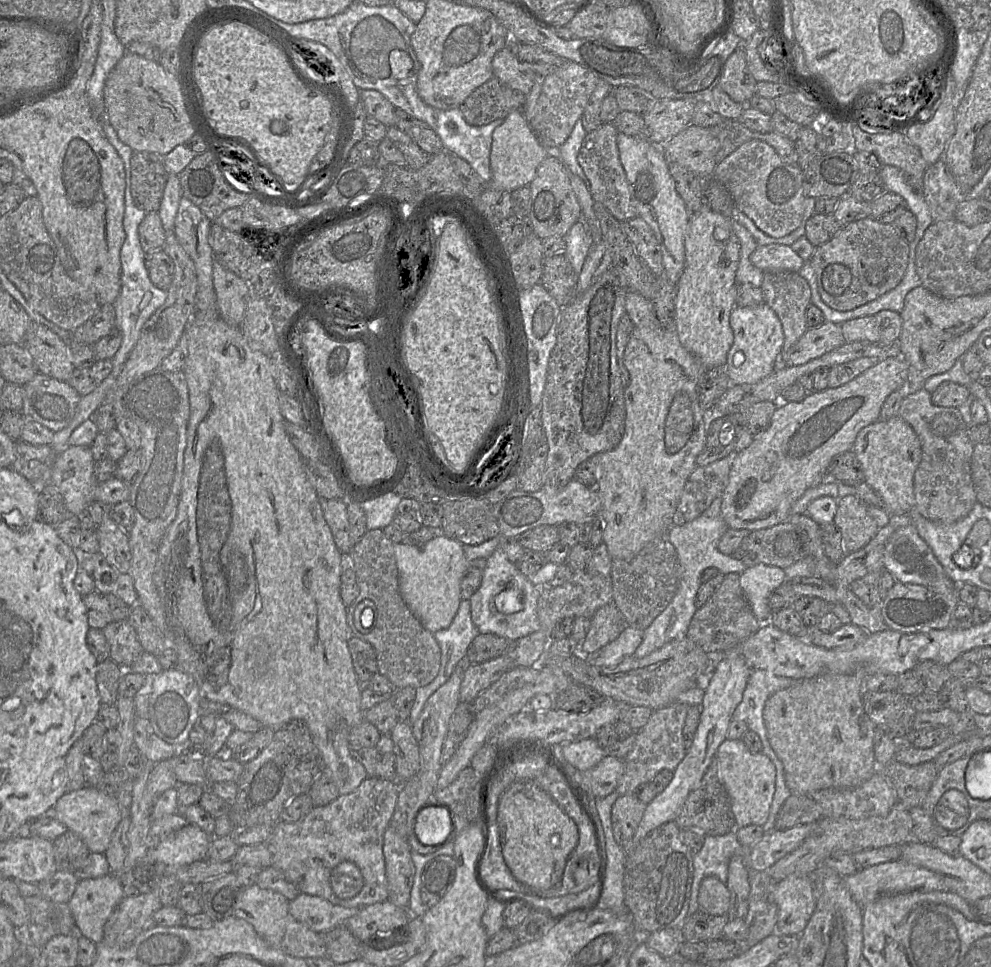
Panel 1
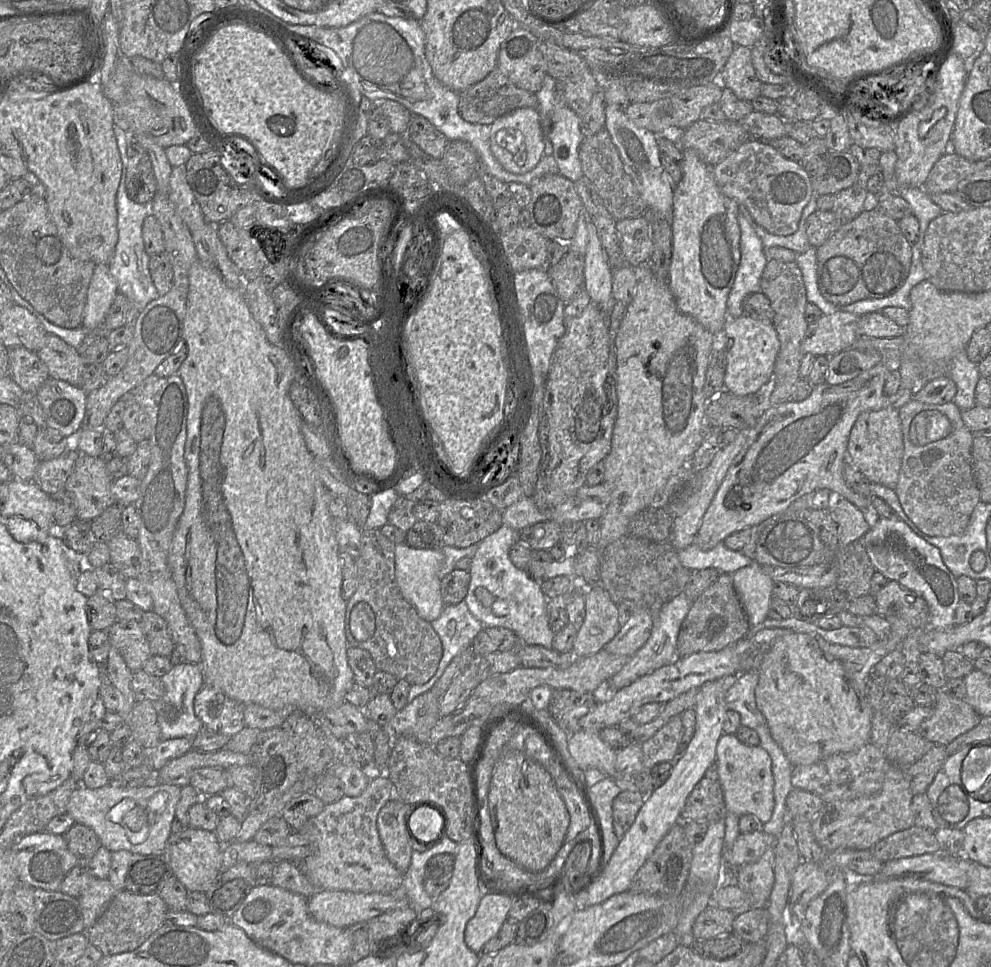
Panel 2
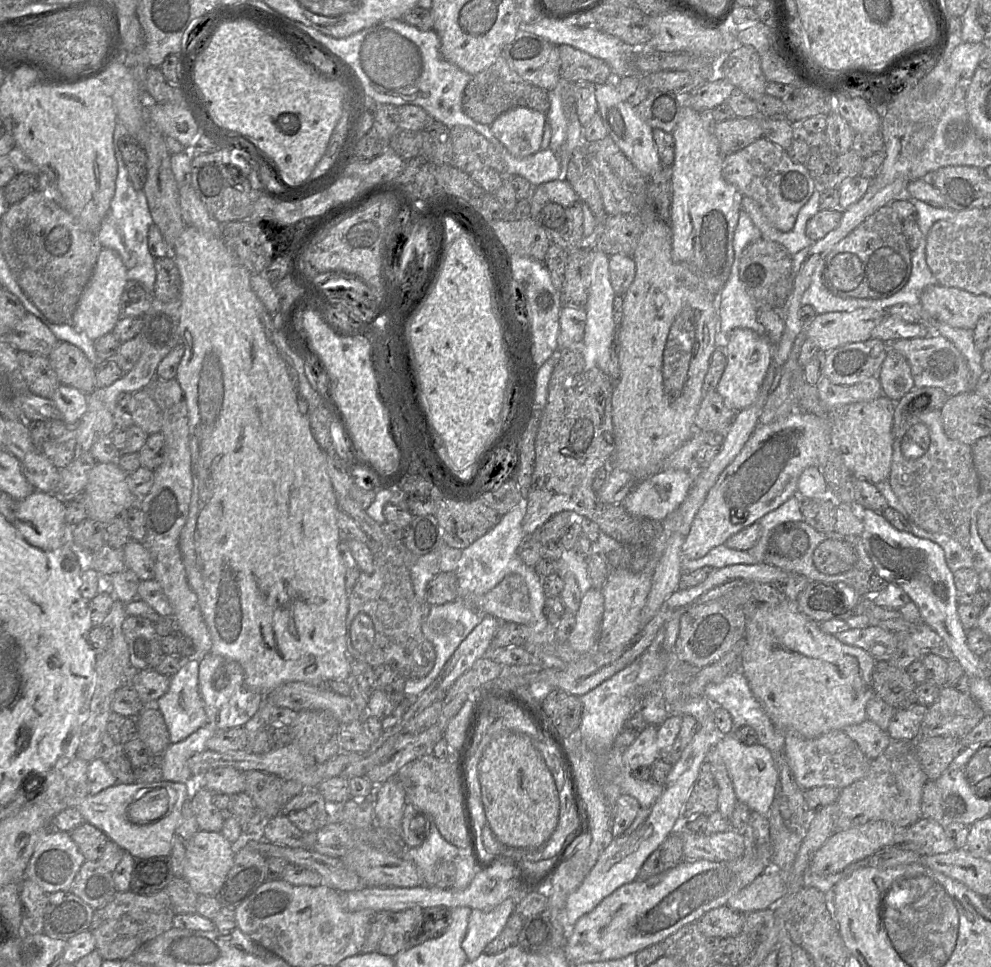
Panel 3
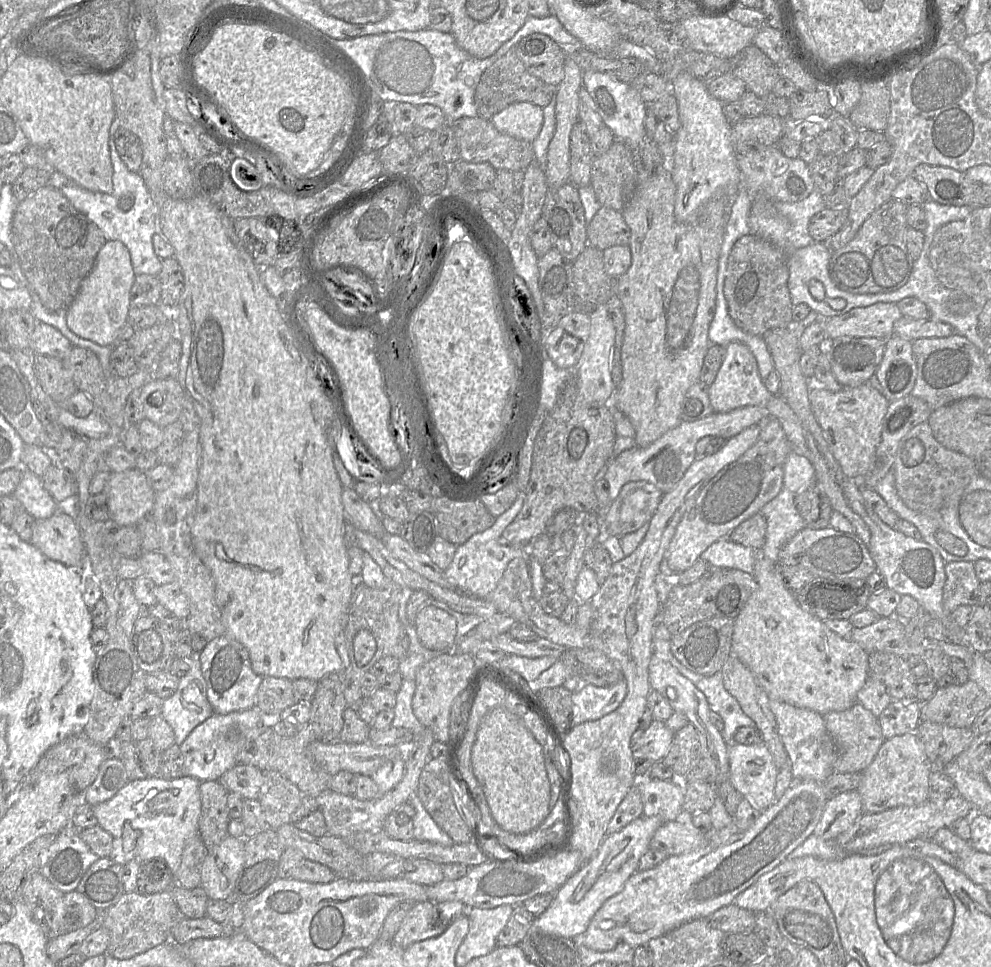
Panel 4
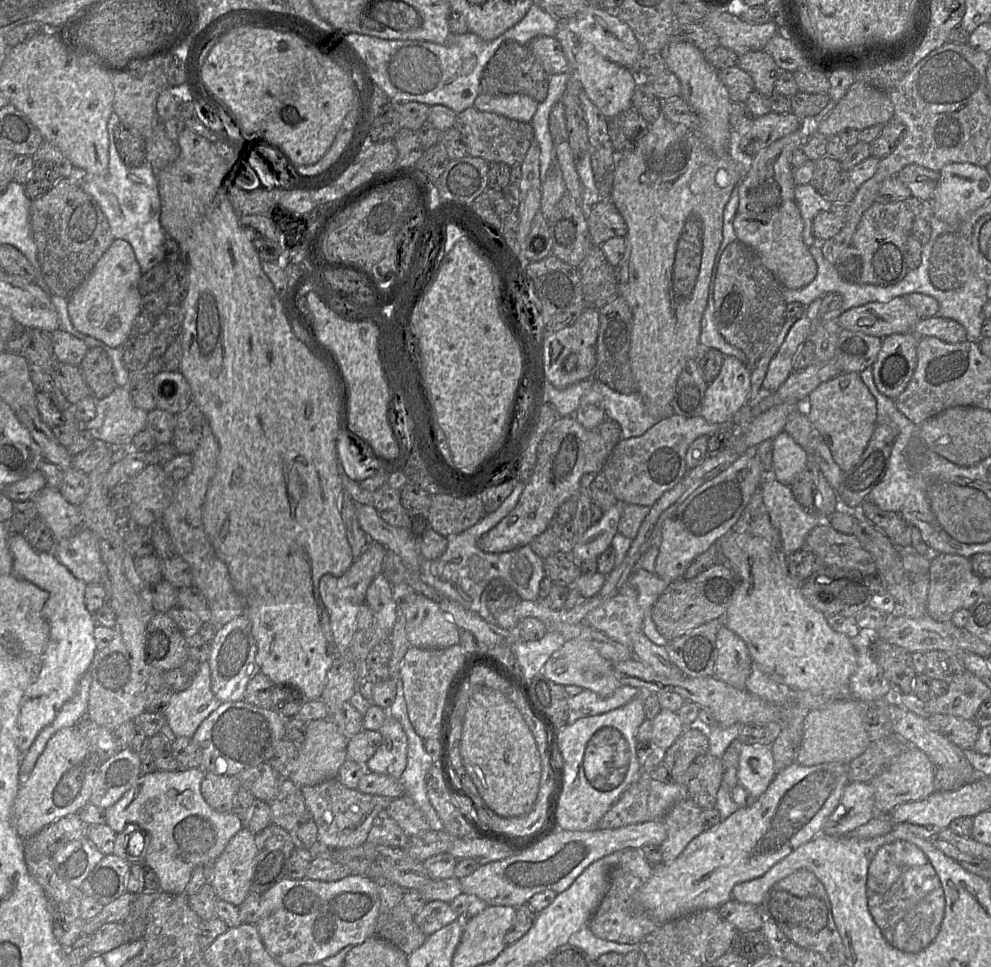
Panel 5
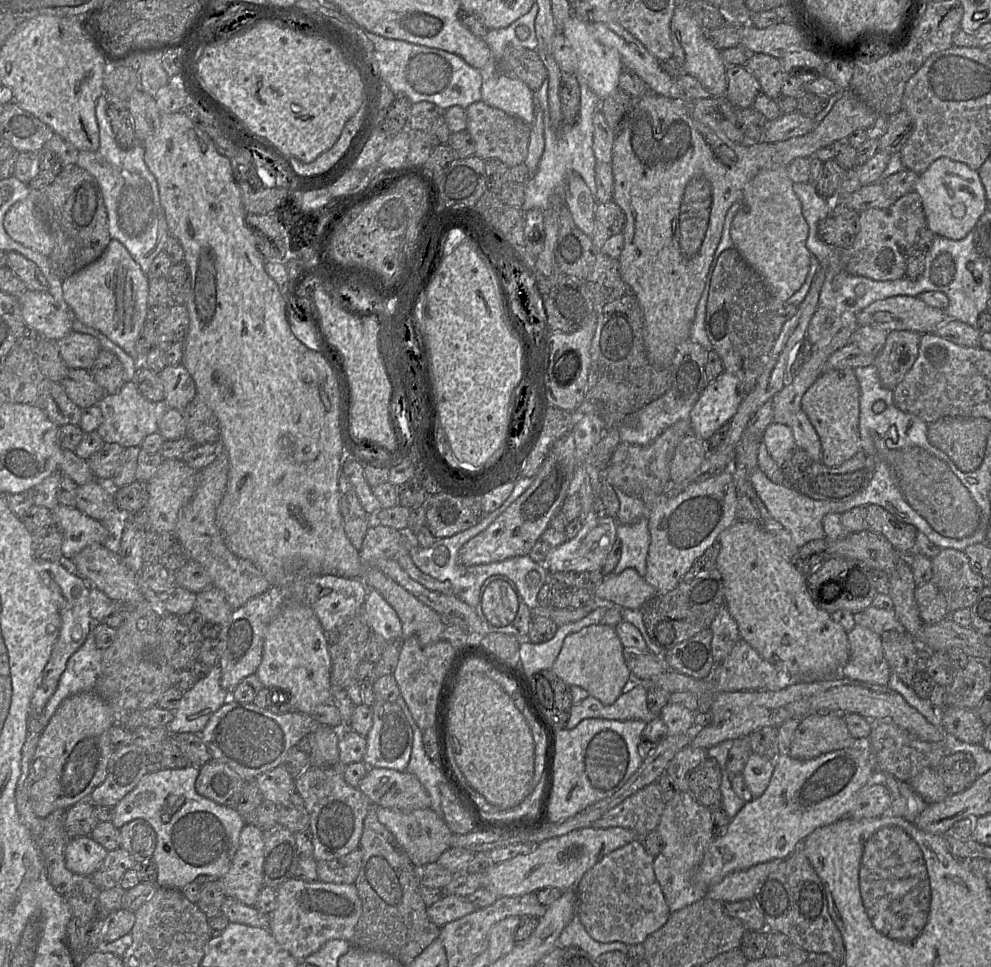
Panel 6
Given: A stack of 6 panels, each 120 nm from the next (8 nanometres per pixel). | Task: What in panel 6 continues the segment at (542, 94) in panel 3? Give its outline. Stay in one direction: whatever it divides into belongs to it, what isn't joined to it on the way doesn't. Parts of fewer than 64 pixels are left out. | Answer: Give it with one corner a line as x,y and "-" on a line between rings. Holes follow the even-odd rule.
507,45
496,60
496,71
523,81
532,92
537,92
548,77
548,71
536,50
513,45

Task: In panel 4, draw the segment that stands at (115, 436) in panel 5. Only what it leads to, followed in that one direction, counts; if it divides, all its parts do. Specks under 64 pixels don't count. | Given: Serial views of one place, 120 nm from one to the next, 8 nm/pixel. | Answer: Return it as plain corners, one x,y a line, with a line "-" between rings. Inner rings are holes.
96,407
87,417
76,417
68,410
61,408
56,423
86,438
102,438
110,431
108,422

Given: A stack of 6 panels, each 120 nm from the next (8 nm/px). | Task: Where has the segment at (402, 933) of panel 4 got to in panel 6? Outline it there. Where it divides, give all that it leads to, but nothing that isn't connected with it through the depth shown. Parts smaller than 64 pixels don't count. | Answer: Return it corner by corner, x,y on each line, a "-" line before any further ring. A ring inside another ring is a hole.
446,895
427,907
427,915
434,924
442,927
476,910
477,908
467,899
467,896

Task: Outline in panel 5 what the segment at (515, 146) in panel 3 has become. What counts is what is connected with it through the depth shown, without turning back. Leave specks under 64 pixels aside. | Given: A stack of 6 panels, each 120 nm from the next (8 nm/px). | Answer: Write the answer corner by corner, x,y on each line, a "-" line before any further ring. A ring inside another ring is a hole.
480,93
473,107
486,112
501,114
510,119
530,123
536,113
538,102
524,94
491,96

